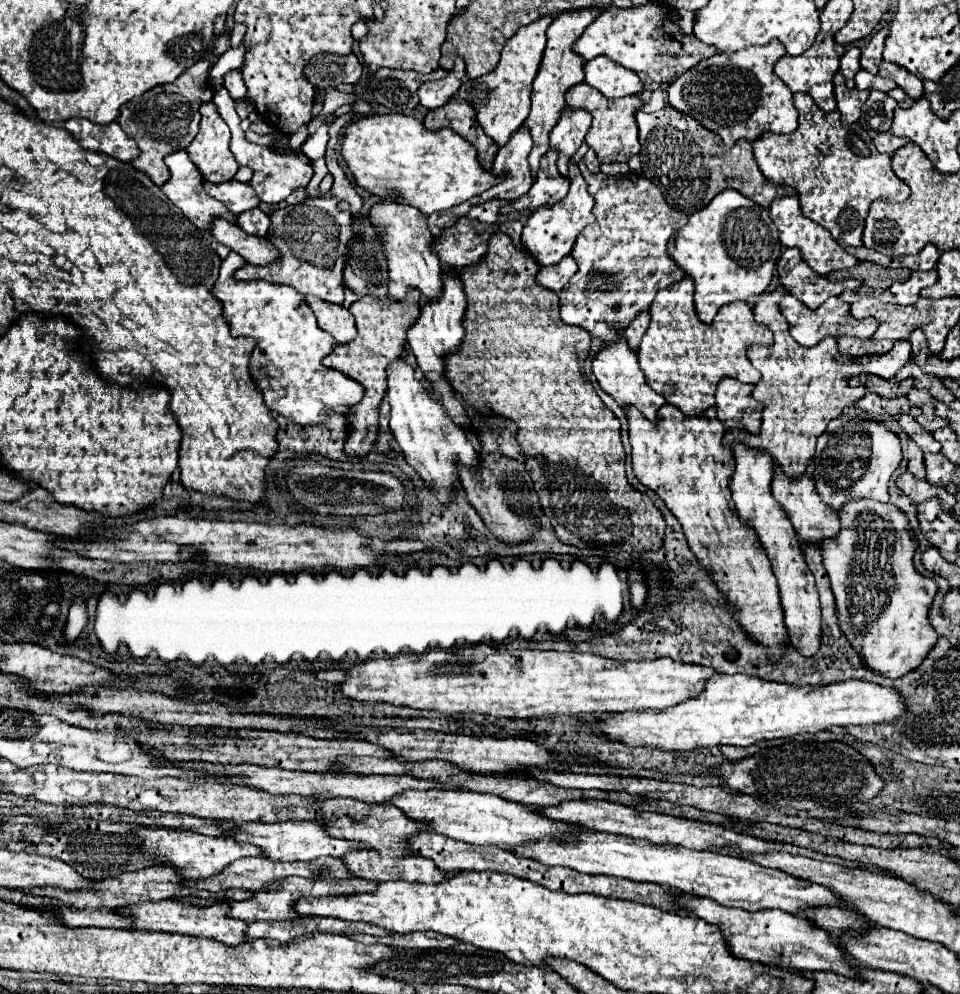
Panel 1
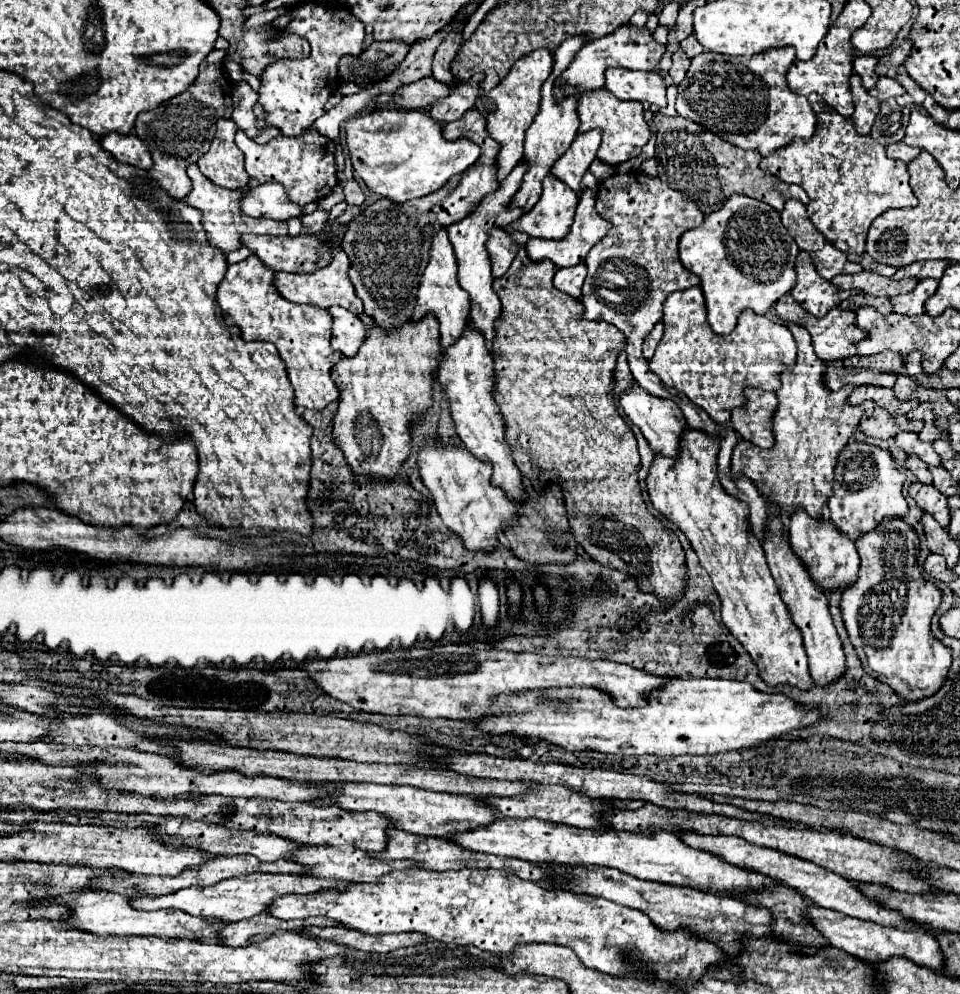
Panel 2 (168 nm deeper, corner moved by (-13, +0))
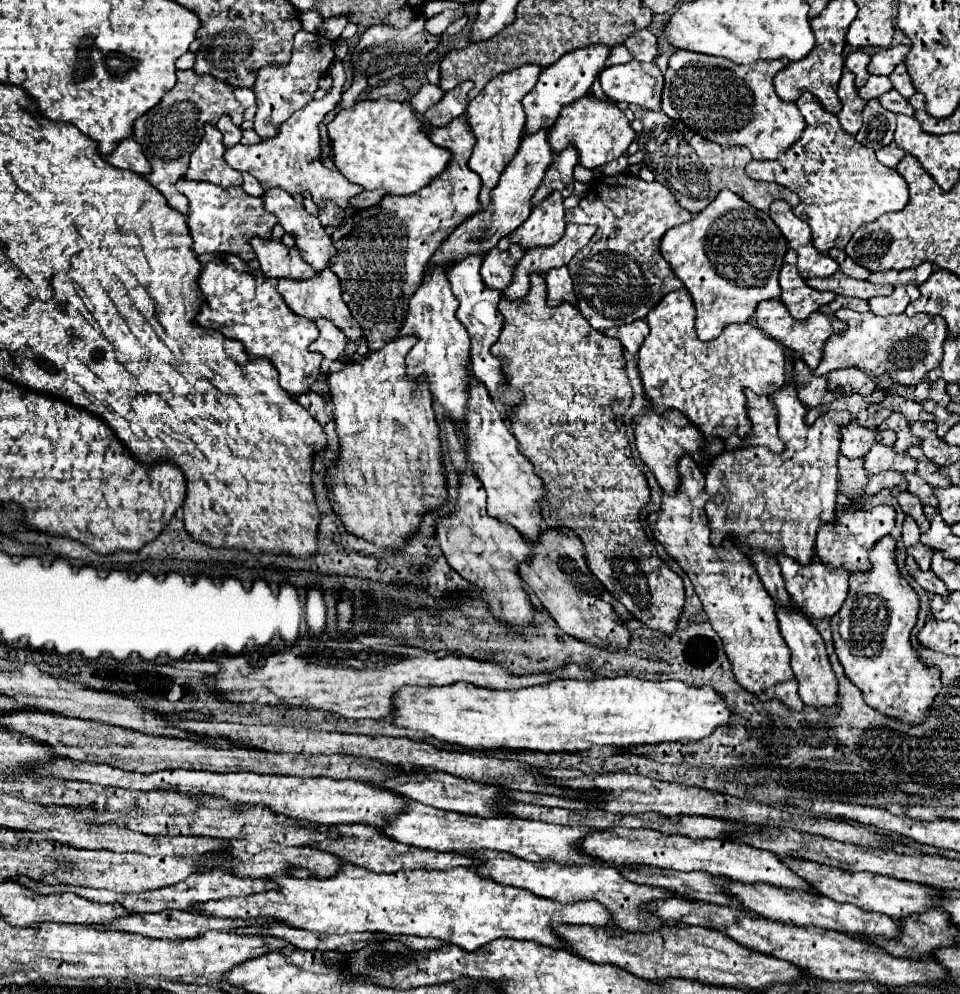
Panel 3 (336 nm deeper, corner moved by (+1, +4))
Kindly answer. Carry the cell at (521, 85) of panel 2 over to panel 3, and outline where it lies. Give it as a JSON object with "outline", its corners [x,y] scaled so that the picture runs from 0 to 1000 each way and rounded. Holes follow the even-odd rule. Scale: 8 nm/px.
{"outline":[[[558,64],[542,66],[540,70],[513,78],[513,82],[508,82],[504,91],[488,105],[485,123],[496,139],[488,167],[492,173],[496,173],[502,179],[502,195],[500,195],[502,207],[508,207],[510,193],[521,181],[525,167],[533,161],[533,155],[538,155],[538,147],[542,147],[542,135],[546,131],[546,119],[548,119],[544,109],[544,99],[556,89],[560,76],[563,76],[563,66]]]}

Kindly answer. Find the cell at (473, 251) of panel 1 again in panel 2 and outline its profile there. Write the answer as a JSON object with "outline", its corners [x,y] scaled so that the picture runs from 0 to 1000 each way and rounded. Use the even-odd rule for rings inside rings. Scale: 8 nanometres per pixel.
{"outline":[[[525,229],[510,231],[510,239],[506,241],[506,254],[510,256],[513,276],[517,280],[521,280],[529,272],[540,254],[540,247],[546,247],[548,243],[550,235],[544,235],[540,231],[535,233],[527,233]]]}

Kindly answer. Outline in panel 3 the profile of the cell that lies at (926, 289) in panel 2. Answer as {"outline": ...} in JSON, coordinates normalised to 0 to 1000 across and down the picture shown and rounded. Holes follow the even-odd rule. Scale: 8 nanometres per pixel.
{"outline":[[[933,288],[927,298],[908,300],[904,302],[906,312],[913,318],[925,318],[925,316],[940,316],[948,304],[952,304],[958,298],[956,288]]]}

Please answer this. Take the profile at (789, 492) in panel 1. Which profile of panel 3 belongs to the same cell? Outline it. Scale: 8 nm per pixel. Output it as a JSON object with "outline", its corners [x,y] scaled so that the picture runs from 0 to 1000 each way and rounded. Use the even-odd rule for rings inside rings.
{"outline":[[[810,559],[810,567],[815,571],[815,581],[819,586],[819,594],[827,606],[827,610],[844,624],[856,624],[856,622],[867,622],[879,608],[883,600],[883,575],[873,571],[873,573],[863,573],[856,565],[848,563],[840,569],[831,567],[825,561]]]}

